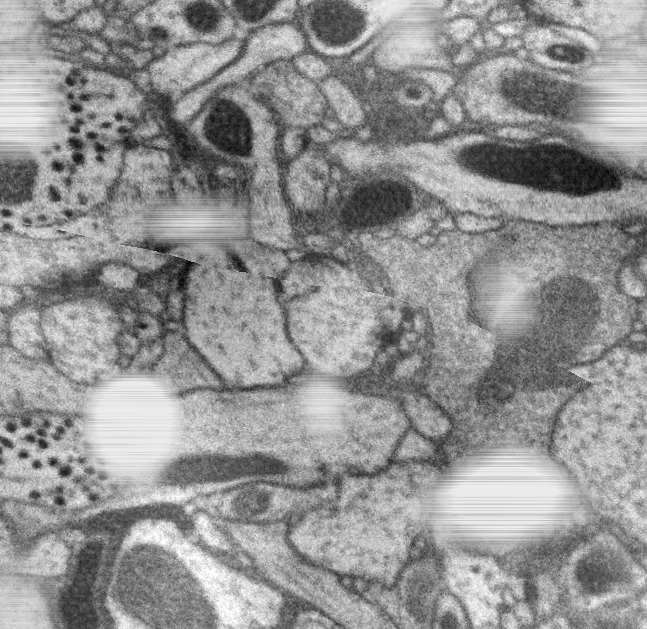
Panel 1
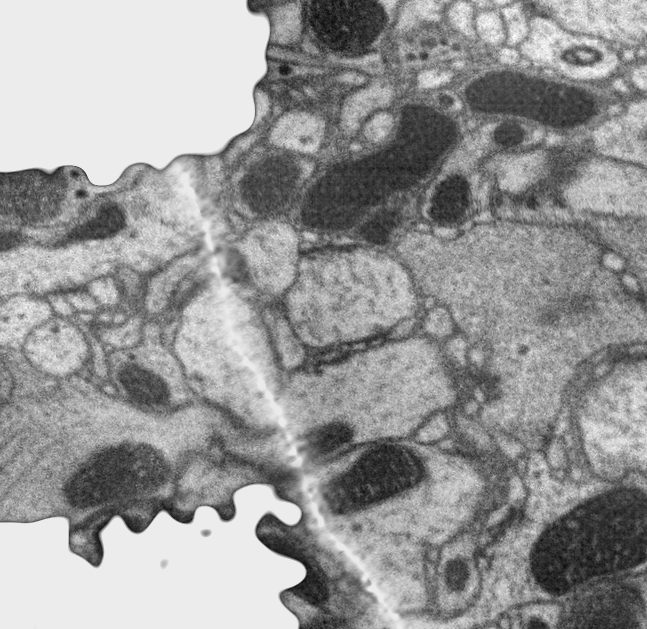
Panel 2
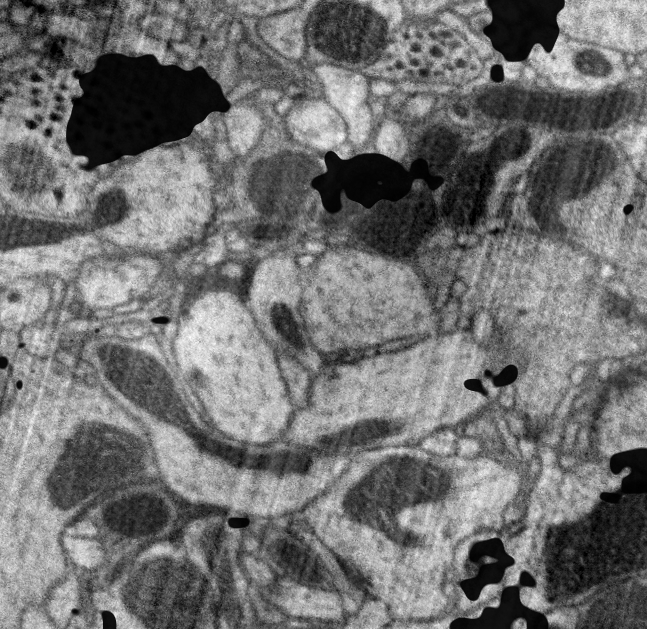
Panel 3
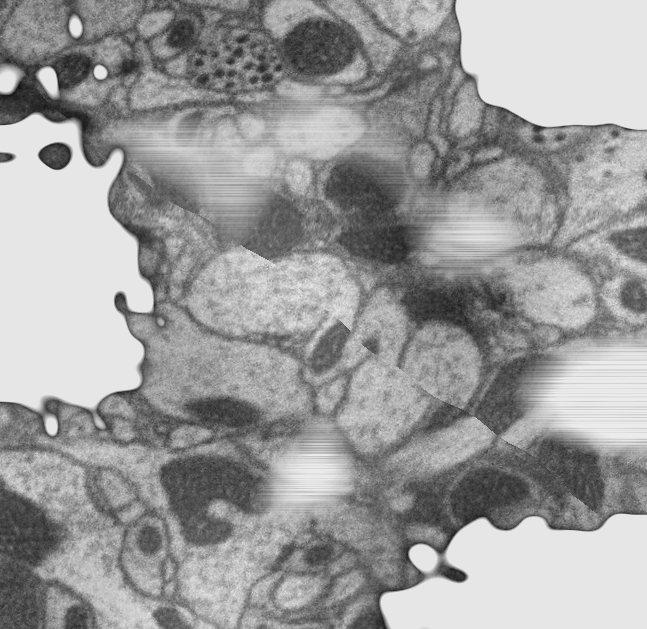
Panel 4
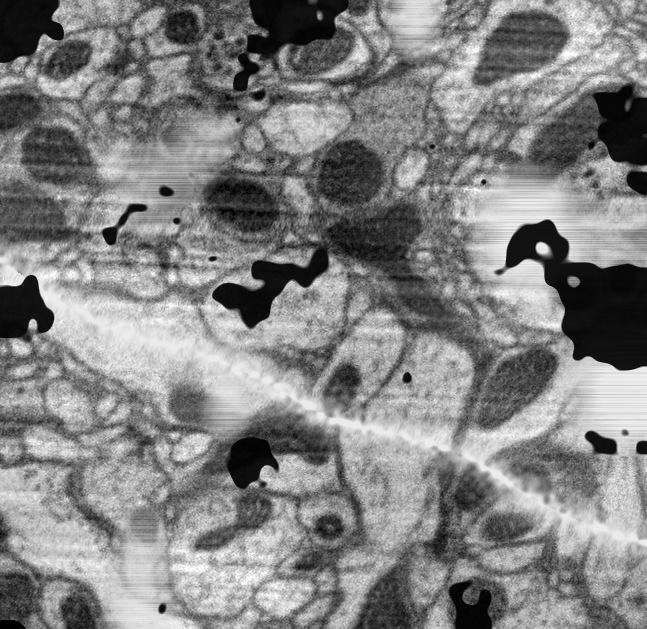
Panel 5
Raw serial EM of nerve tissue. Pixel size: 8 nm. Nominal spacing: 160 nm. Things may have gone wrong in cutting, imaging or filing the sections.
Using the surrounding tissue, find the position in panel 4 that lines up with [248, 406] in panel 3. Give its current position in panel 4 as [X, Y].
[385, 396]

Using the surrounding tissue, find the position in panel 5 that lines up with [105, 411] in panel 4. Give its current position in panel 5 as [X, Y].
[110, 417]

